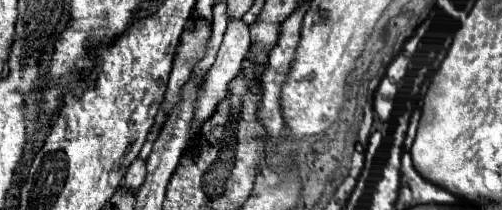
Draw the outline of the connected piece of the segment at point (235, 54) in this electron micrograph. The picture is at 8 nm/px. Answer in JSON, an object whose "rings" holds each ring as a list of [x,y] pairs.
{"rings":[[[241,18],[229,20],[227,22],[227,32],[223,36],[219,54],[217,54],[217,60],[211,66],[211,70],[207,72],[203,88],[199,90],[199,100],[197,100],[197,108],[195,108],[191,140],[195,138],[197,128],[201,126],[203,118],[211,116],[211,112],[217,106],[217,102],[223,100],[223,94],[227,94],[229,80],[235,78],[235,74],[241,68],[241,60],[249,54],[249,44],[251,44],[249,26]]]}

